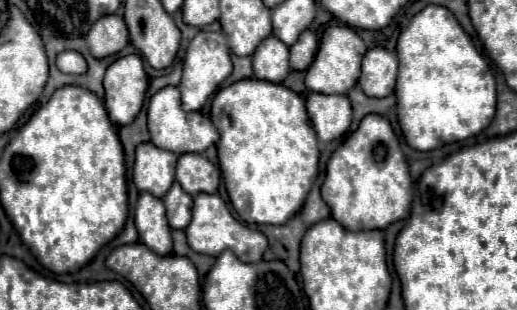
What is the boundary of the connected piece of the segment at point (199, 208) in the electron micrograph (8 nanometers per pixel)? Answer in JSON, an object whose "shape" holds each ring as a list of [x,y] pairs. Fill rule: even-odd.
{"shape":[[[209,193],[195,195],[195,199],[193,199],[193,217],[191,217],[189,227],[185,229],[185,235],[187,235],[189,247],[197,253],[217,257],[221,251],[231,249],[245,263],[261,261],[263,251],[267,249],[267,237],[261,231],[249,229],[247,225],[239,223],[231,215],[231,211],[227,209],[227,203],[219,195],[209,195]]]}

